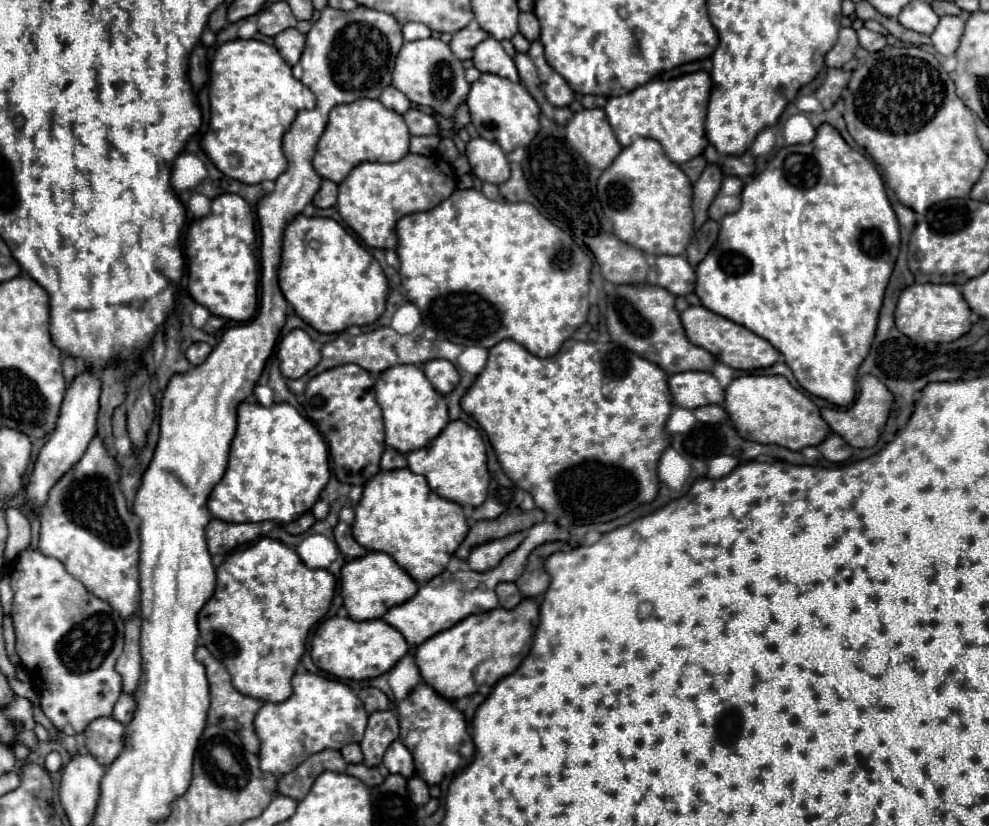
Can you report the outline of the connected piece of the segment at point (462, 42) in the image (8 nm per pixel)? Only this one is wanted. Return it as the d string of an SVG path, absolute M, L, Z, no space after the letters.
M467 26L453 34L453 40L449 46L459 60L467 60L467 58L473 58L475 46L479 42L483 42L485 38L489 38L489 34L485 34L485 30L481 30L479 26Z

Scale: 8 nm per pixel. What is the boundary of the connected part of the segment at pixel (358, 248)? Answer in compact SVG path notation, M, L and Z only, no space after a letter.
M303 214L285 230L279 286L297 316L321 334L373 324L385 312L389 292L379 262L339 222L333 218L307 218Z

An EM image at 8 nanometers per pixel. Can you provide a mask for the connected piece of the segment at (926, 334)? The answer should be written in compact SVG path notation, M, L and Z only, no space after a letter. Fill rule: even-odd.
M911 284L907 286L895 308L895 324L901 334L913 338L913 342L953 342L971 330L971 310L961 298L955 284Z

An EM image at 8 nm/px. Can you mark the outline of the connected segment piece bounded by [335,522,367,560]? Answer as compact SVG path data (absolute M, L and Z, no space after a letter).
M339 522L335 526L335 542L341 550L341 554L347 558L347 560L353 560L353 558L361 558L361 554L367 554L367 550L363 546L359 546L351 534L351 526L345 524L345 522Z

